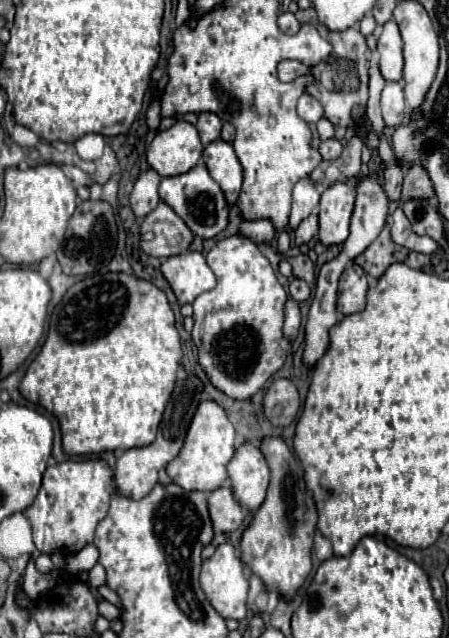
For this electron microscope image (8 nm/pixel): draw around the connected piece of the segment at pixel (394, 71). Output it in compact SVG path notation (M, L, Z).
M395 20L383 24L377 50L379 50L379 68L383 78L399 82L403 78L403 42Z

